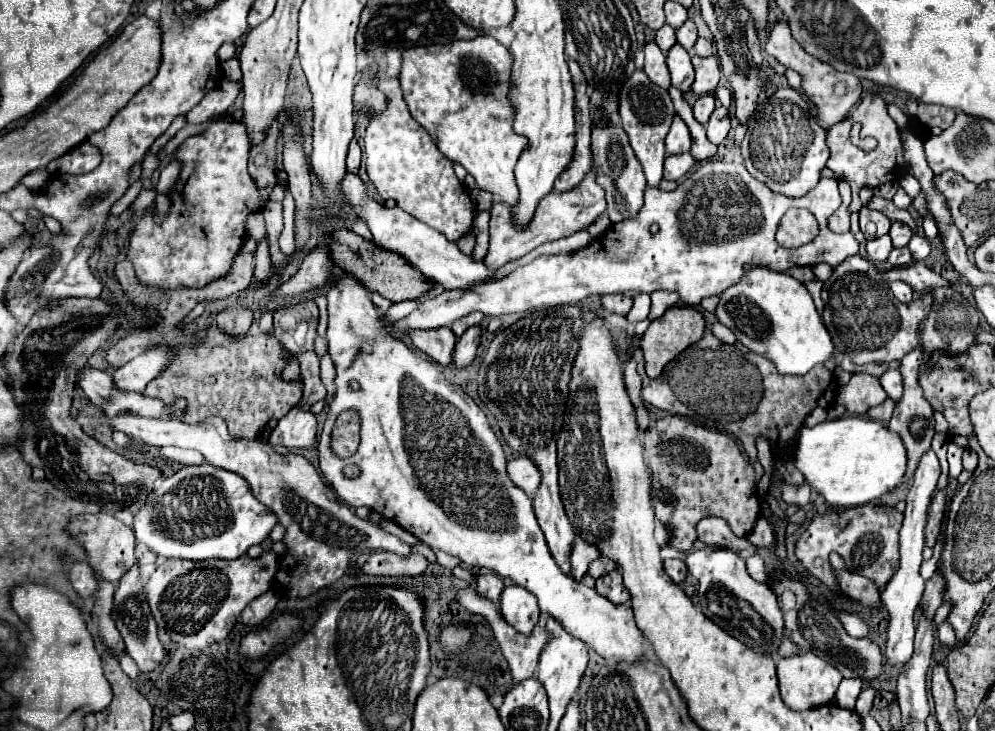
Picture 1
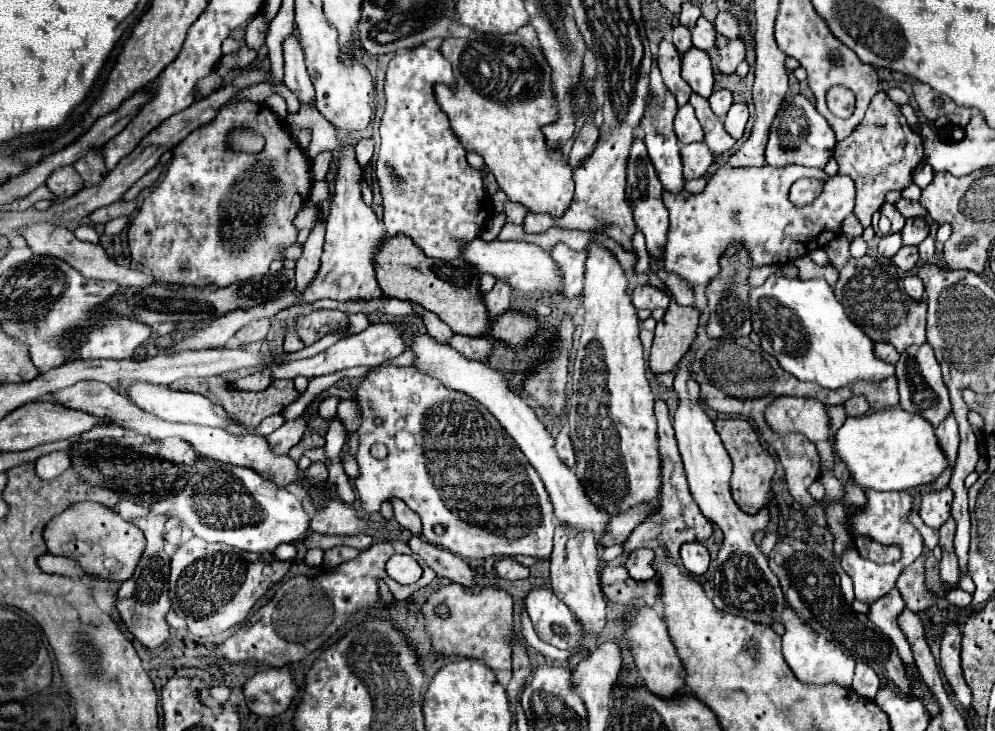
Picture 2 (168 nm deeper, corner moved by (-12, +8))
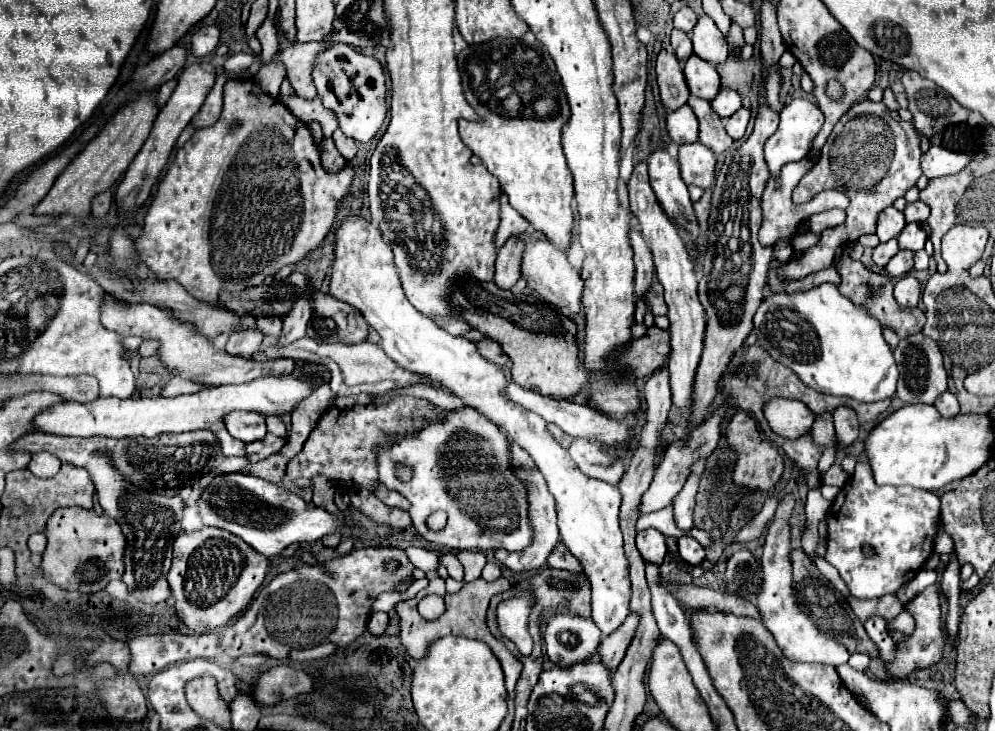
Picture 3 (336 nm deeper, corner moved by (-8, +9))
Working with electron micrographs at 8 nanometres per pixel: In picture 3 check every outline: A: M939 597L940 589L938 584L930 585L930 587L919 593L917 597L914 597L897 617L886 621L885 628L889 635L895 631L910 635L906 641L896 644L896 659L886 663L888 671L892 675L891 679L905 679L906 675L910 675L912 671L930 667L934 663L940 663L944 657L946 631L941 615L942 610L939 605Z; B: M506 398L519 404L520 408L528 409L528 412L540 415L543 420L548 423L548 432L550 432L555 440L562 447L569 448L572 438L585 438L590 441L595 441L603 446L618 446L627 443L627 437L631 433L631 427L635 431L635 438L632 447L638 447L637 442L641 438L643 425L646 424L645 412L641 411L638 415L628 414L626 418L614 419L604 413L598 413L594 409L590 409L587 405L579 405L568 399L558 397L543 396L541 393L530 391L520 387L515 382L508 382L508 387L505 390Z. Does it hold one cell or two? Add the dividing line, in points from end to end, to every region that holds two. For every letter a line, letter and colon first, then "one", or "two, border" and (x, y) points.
A: two, border (905, 607), (914, 621), (914, 627), (910, 634)
B: two, border (548, 424), (556, 424), (571, 438)

